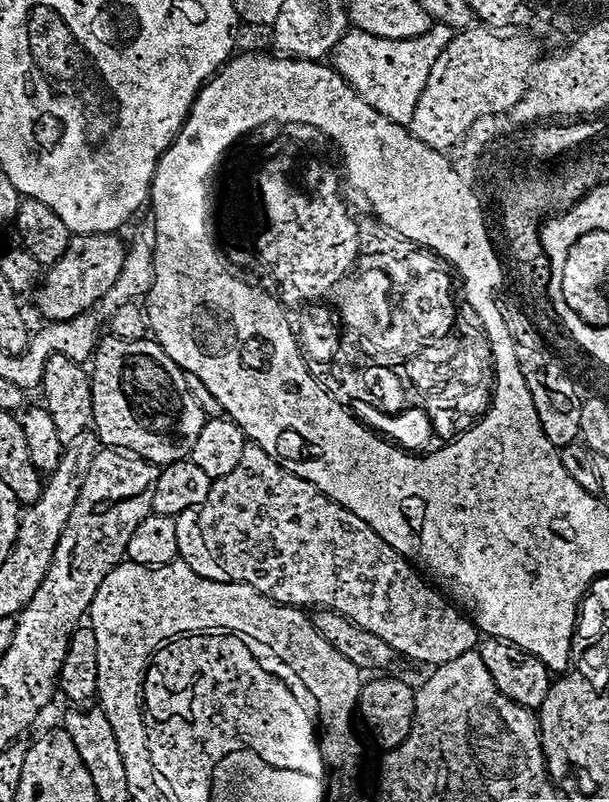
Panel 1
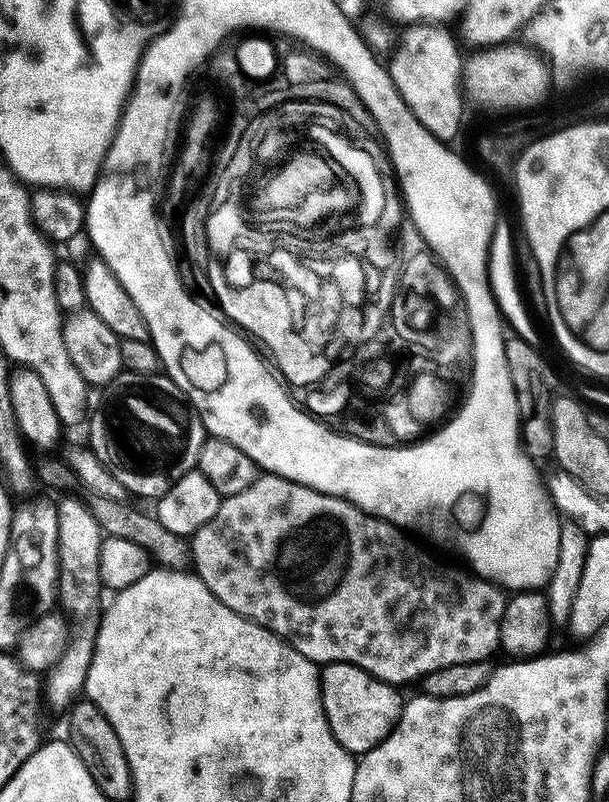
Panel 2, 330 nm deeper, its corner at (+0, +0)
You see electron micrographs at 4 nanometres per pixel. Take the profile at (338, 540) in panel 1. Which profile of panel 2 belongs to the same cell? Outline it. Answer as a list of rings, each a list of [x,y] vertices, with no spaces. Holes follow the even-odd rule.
[[[260,474],[257,475],[254,483],[246,490],[242,490],[242,494],[223,497],[218,506],[218,514],[214,514],[214,518],[210,518],[210,522],[206,522],[206,526],[202,526],[197,532],[192,533],[190,558],[200,581],[223,604],[230,606],[230,610],[242,614],[248,620],[254,621],[255,624],[268,628],[281,640],[292,644],[294,650],[298,650],[303,656],[313,660],[317,666],[353,664],[366,670],[372,676],[386,681],[387,684],[401,686],[400,684],[408,684],[411,680],[419,681],[421,678],[428,677],[440,668],[481,663],[494,650],[497,651],[501,618],[507,604],[505,591],[499,585],[484,580],[467,569],[460,570],[422,552],[416,545],[408,544],[407,538],[409,539],[395,524],[388,520],[379,520],[378,517],[364,512],[357,504],[352,504],[340,496],[319,492],[304,484],[287,480],[284,476]]]

